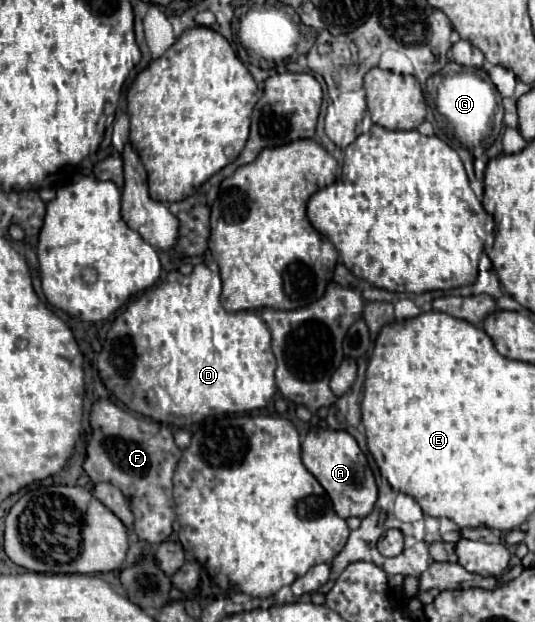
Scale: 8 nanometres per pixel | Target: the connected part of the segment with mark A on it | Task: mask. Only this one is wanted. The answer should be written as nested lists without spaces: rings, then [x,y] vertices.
[[[312,429],[302,443],[302,463],[326,489],[340,517],[362,519],[372,513],[378,497],[378,487],[366,455],[360,451],[356,439],[348,431]]]

